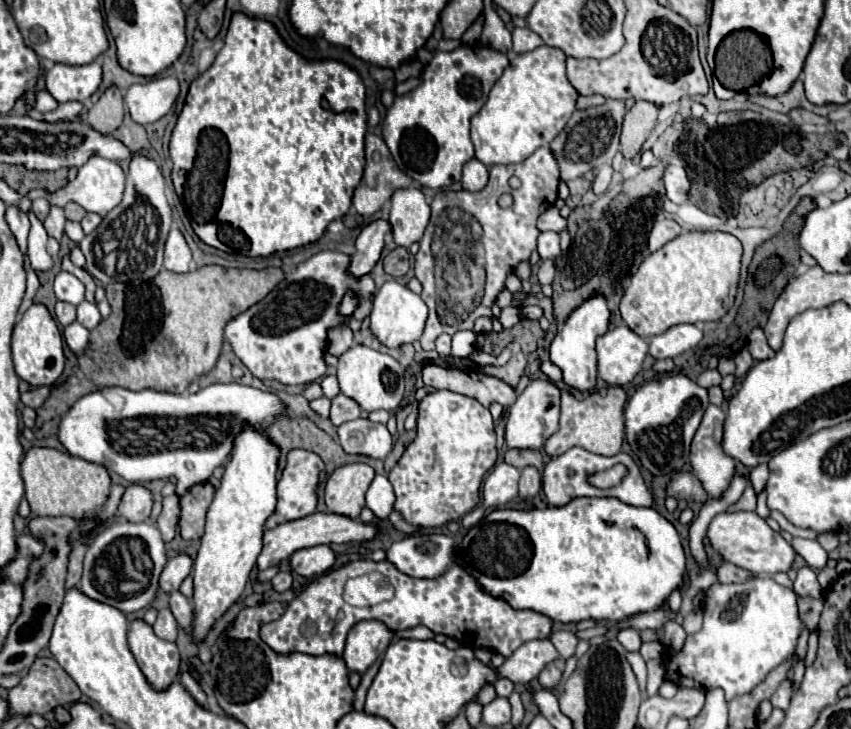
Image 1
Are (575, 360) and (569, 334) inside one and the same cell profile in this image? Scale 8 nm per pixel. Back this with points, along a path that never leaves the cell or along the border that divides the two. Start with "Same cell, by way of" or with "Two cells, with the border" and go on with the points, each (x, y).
Same cell, by way of (573, 347)

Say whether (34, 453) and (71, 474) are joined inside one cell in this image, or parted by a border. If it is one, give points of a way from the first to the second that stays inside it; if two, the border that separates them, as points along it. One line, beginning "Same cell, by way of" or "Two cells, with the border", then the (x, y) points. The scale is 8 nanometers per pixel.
Same cell, by way of (50, 469)

